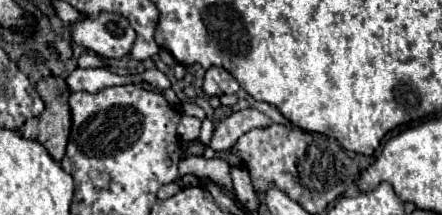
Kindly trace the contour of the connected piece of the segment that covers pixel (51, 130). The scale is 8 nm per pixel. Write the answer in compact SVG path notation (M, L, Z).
M42 77L36 83L36 91L42 97L46 109L38 117L38 137L36 141L46 147L48 155L54 161L60 161L64 157L64 149L70 135L70 109L68 109L68 97L70 89L66 87L62 77Z

